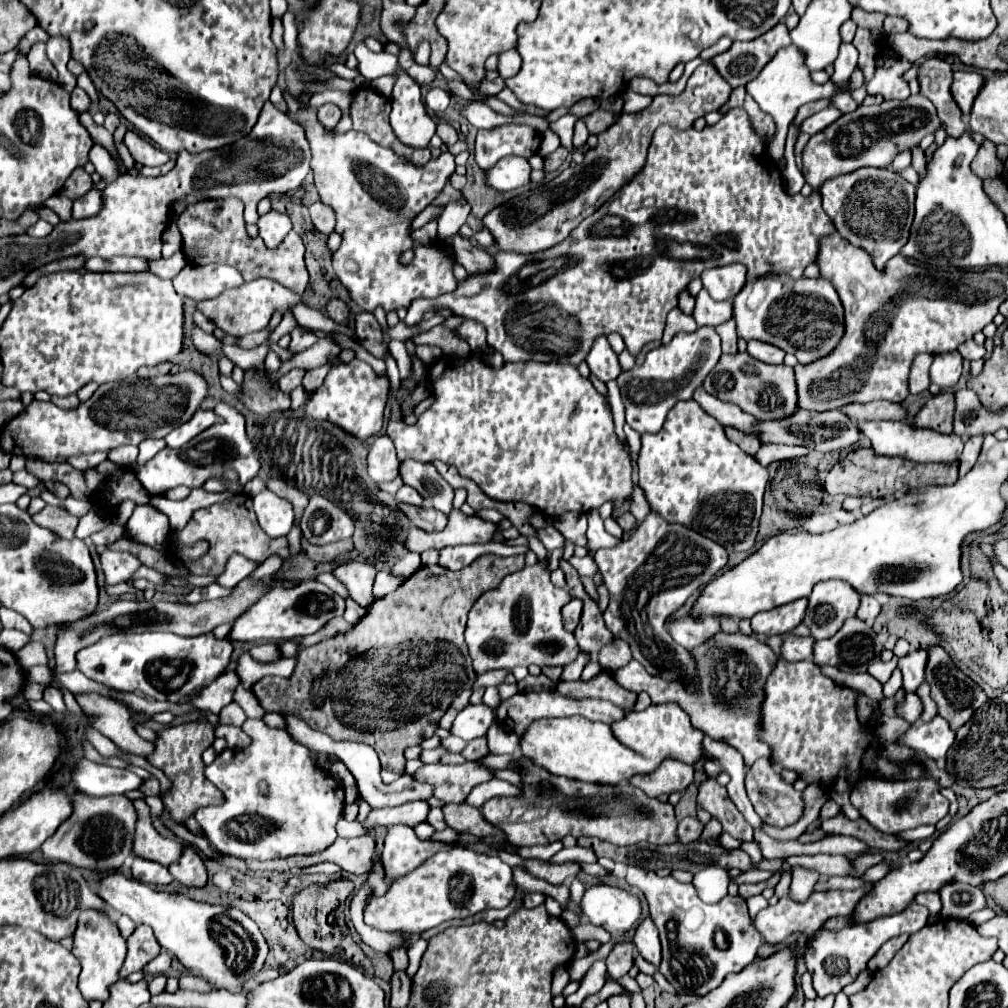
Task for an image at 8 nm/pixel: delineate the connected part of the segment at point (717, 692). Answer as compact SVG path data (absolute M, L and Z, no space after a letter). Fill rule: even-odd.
M717 632L709 642L705 642L705 646L697 646L697 650L689 650L689 654L693 654L697 662L695 684L701 686L701 692L697 690L697 694L689 694L689 690L685 690L685 686L689 686L691 680L665 682L663 678L645 672L645 668L635 660L615 670L611 676L617 680L617 684L631 692L647 692L653 704L679 704L689 714L691 724L697 730L701 730L705 736L713 740L725 742L739 750L745 760L745 766L751 766L759 758L771 758L769 744L761 740L759 720L761 700L765 700L765 678L769 678L779 656L757 636L747 636L741 632Z

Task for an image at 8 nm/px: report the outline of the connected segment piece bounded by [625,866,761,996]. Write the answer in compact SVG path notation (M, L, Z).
M629 866L625 880L629 886L637 886L649 904L663 948L659 972L679 994L705 996L715 990L725 976L741 972L755 960L761 936L753 930L747 902L741 896L725 896L717 904L705 904L693 884L681 884L669 876L659 878L655 872L639 866Z

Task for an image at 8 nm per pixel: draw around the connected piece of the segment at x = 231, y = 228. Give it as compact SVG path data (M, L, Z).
M237 198L231 200L203 200L188 207L175 221L183 236L183 254L193 264L227 264L235 266L241 276L249 282L255 278L271 278L281 282L285 288L303 294L309 284L309 274L305 268L305 246L295 230L285 236L285 242L277 250L269 250L261 238L249 238L243 222L243 202Z

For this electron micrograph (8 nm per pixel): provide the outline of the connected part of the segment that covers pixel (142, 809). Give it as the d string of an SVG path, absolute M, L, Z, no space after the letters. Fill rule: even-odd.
M135 800L133 804L135 804L135 812L137 812L133 852L145 860L153 860L153 862L159 862L161 866L169 866L171 862L175 862L181 856L181 852L183 852L181 842L163 838L153 828L149 806L145 804L145 800Z

